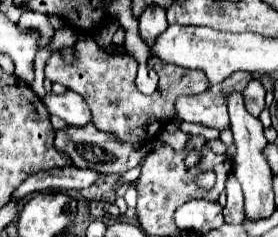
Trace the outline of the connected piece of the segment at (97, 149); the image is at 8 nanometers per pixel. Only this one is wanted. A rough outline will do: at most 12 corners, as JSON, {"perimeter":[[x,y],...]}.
{"perimeter":[[94,124],[56,130],[74,166],[122,174],[150,144],[120,144]]}

